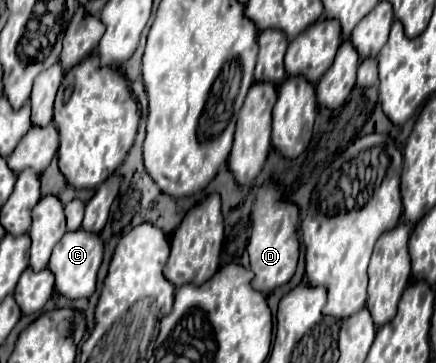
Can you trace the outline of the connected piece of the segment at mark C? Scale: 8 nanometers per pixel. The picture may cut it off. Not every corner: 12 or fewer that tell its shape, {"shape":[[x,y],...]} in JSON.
{"shape":[[66,232],[48,270],[58,294],[90,298],[104,246],[96,234]]}

